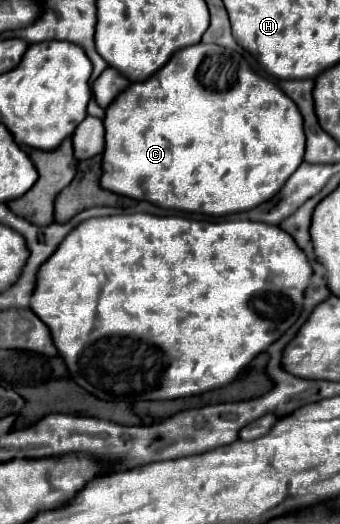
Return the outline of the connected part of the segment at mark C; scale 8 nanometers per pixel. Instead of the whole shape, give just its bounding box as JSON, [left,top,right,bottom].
[101,42,305,216]

